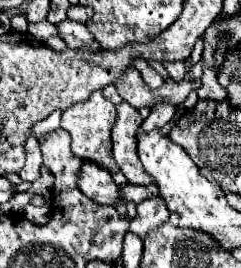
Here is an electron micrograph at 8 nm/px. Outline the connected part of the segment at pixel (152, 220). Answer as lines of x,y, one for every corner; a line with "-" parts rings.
150,197
146,201
142,201
140,205
136,205
136,217
132,219
130,231
134,231
136,235
140,235
142,239
146,237
146,233
162,223
172,223
178,225
180,217
178,213
172,213
166,203
162,201
162,197

